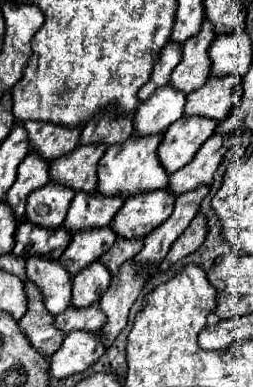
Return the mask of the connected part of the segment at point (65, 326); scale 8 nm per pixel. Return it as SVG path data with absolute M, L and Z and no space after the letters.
M98 304L82 310L74 310L72 306L68 306L60 316L54 318L54 326L64 334L76 332L76 330L96 332L98 328L102 328L104 322L106 322L106 316L100 312Z

